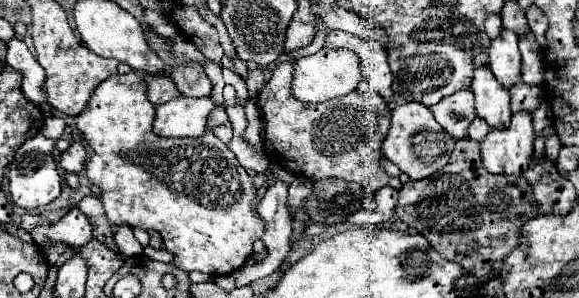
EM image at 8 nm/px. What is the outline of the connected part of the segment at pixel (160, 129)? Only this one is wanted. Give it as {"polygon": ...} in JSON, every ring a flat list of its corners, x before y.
{"polygon":[[181,94,157,106,153,130,159,136,179,136,179,138,201,136,205,132,207,116,213,108,215,108,215,100,211,96,191,98]]}

